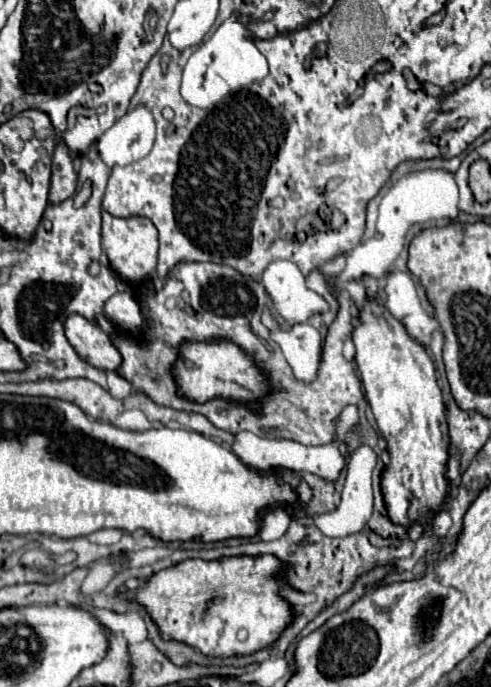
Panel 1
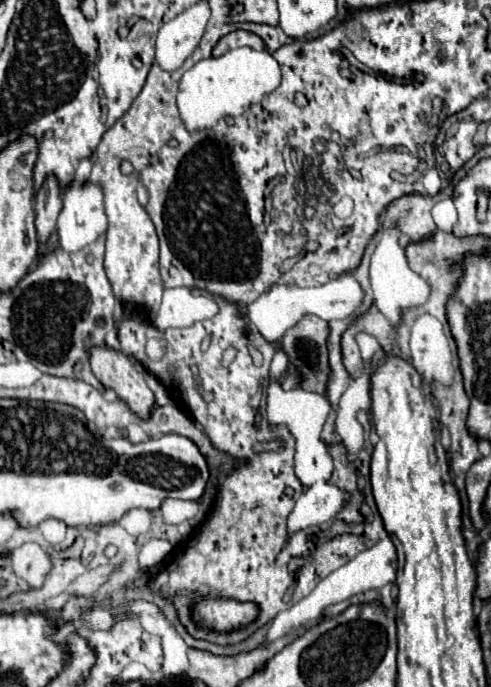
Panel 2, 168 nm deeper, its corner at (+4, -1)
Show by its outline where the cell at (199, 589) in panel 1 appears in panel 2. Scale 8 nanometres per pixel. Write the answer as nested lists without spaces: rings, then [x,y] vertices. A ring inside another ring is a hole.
[[[214,597],[192,603],[190,615],[196,627],[204,627],[214,633],[232,633],[256,621],[256,617],[260,615],[260,607],[252,601]]]

